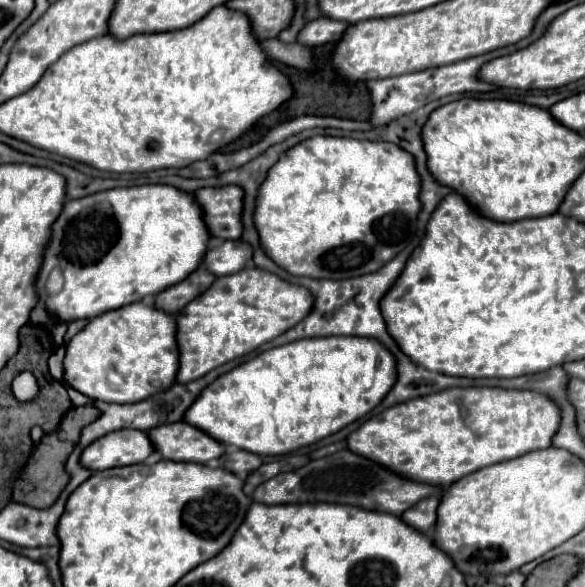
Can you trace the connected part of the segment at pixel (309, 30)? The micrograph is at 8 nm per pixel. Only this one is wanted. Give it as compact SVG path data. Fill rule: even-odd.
M324 16L324 18L308 22L306 28L300 32L298 42L306 44L306 46L322 46L328 42L338 42L348 26L350 24L346 24L342 20L330 20Z

